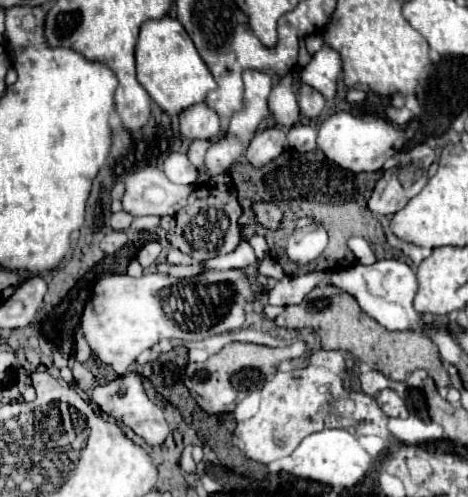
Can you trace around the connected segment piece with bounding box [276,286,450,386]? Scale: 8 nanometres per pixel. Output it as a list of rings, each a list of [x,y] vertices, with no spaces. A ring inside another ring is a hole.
[[[318,286],[314,288],[302,304],[296,306],[286,306],[284,312],[276,318],[276,324],[288,330],[302,330],[302,328],[312,328],[322,342],[324,350],[348,350],[352,356],[358,360],[366,362],[370,368],[382,372],[386,378],[392,380],[406,380],[416,368],[426,370],[436,386],[448,386],[448,372],[444,370],[440,358],[438,358],[438,348],[436,344],[424,336],[422,332],[406,330],[406,332],[388,332],[376,320],[372,320],[366,312],[360,310],[356,300],[336,288],[336,286]]]

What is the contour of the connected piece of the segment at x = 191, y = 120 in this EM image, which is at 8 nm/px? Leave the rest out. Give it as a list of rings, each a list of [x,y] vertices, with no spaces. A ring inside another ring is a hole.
[[[196,104],[180,114],[180,132],[190,138],[214,138],[220,132],[220,116],[206,104]]]

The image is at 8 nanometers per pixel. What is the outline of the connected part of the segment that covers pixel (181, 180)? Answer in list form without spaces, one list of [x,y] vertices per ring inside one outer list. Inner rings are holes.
[[[172,152],[164,160],[162,170],[168,176],[168,180],[174,184],[194,184],[196,176],[198,176],[196,168],[190,164],[186,154],[180,154],[180,152]]]

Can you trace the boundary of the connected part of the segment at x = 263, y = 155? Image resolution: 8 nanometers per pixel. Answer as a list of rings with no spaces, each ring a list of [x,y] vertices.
[[[268,128],[262,134],[256,134],[246,150],[246,158],[254,168],[262,168],[270,160],[278,158],[282,150],[288,148],[286,132],[280,128]]]

